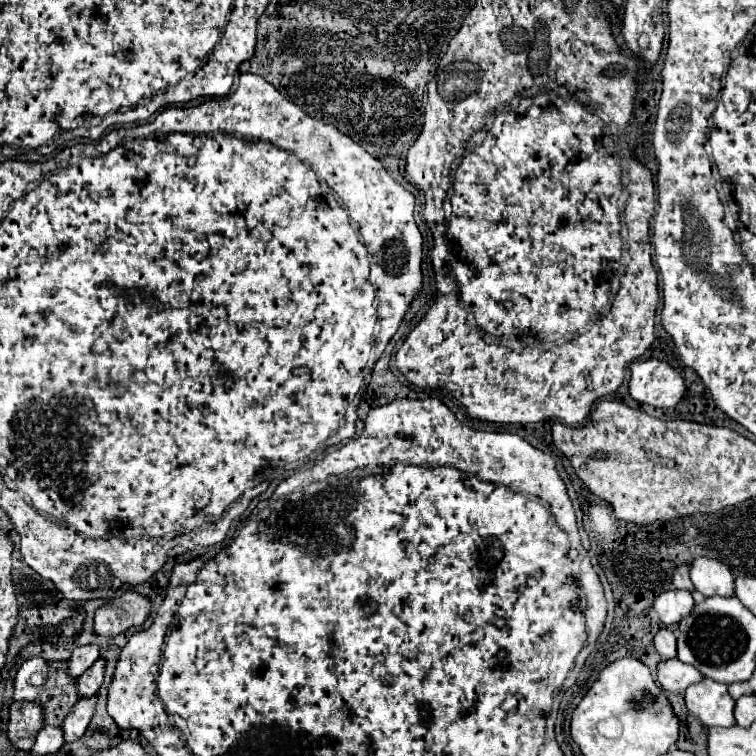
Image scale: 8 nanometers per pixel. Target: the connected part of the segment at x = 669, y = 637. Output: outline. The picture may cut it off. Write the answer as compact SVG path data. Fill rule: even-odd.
M661 628L655 634L655 648L661 658L675 658L677 656L677 638L669 628Z

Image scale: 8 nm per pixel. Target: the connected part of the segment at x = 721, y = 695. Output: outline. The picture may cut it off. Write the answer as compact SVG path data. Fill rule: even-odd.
M703 678L699 684L691 684L691 688L687 688L685 702L687 710L697 716L699 722L707 728L735 726L735 700L729 696L725 684L719 684L711 678Z

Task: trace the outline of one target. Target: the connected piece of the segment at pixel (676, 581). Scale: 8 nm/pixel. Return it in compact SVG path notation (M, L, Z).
M679 564L673 568L673 578L671 578L673 586L675 588L683 588L683 590L689 590L689 592L695 592L691 580L689 580L689 566L687 564Z

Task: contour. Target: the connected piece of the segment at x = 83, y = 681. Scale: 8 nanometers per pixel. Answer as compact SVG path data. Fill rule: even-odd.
M97 660L83 676L77 678L77 696L79 698L91 698L97 694L99 686L103 684L103 676L105 676L105 660Z

